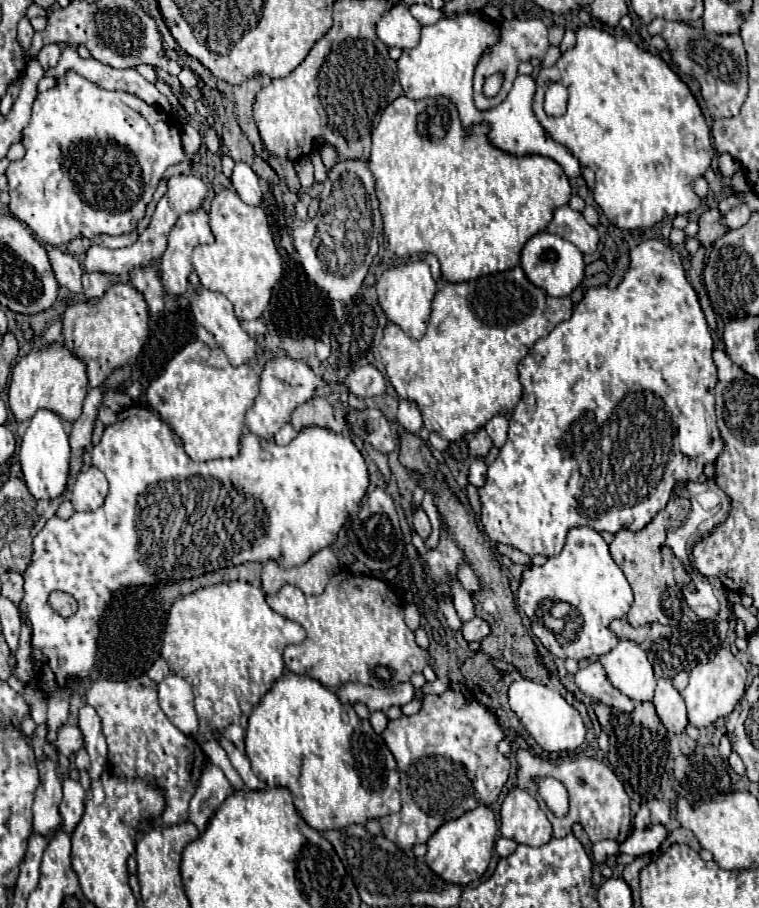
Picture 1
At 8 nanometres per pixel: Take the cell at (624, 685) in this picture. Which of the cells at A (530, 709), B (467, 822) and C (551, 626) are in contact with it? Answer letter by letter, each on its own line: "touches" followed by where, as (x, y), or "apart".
A: apart
B: apart
C: touches (612, 648)

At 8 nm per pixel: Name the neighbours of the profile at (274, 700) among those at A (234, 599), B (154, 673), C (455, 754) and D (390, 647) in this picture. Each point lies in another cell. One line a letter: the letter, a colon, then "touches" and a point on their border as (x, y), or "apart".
A: touches (260, 697)
B: apart
C: touches (398, 775)
D: touches (313, 677)

